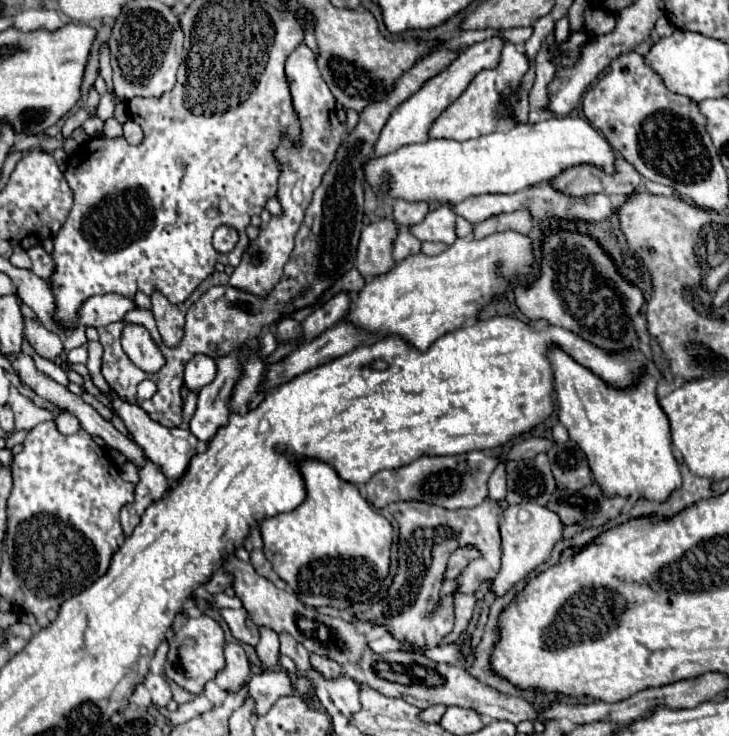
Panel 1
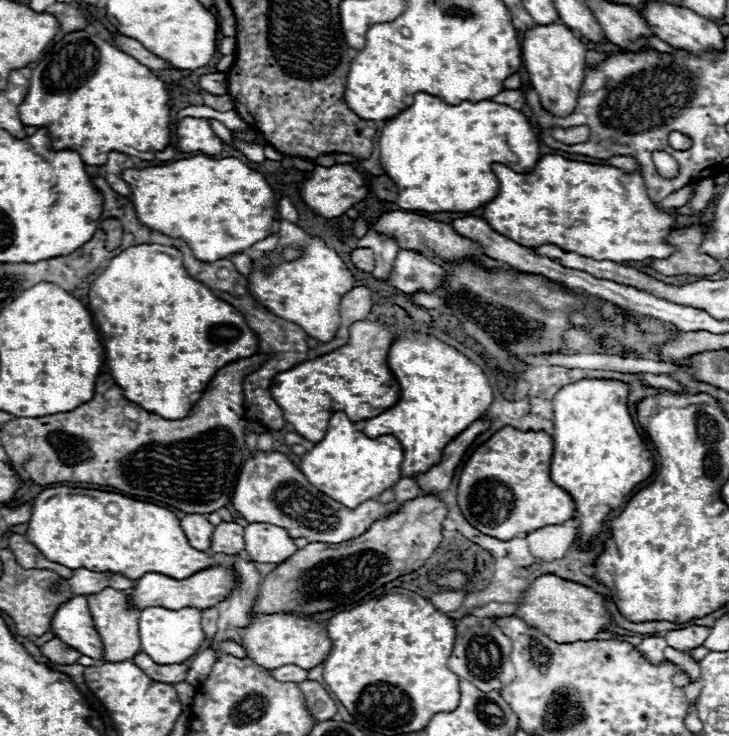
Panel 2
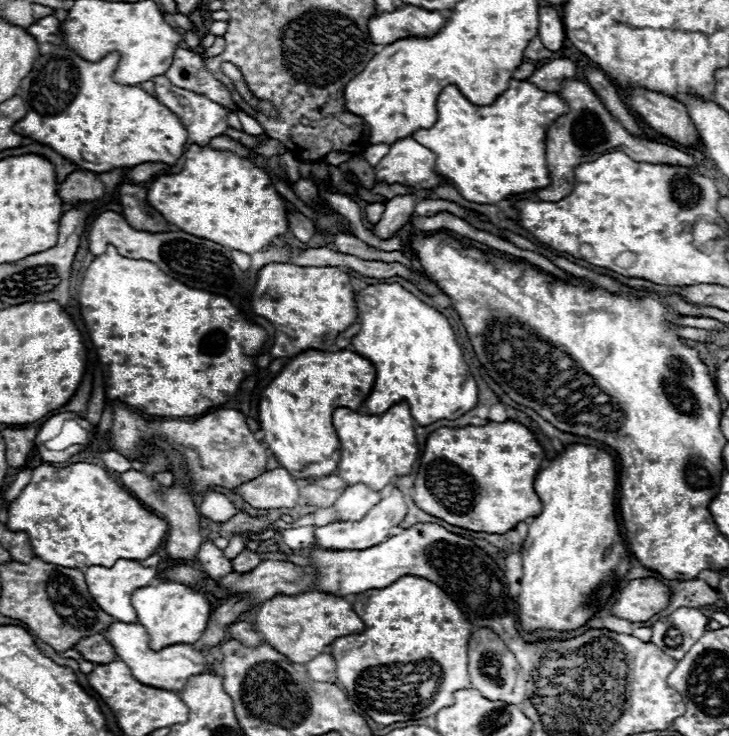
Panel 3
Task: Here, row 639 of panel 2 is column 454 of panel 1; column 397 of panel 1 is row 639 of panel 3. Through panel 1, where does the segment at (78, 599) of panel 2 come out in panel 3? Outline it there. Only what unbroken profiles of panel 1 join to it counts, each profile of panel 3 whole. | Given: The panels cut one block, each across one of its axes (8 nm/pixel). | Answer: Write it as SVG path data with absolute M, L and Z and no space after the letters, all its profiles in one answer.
M114 622L106 630L104 636L112 642L112 646L114 646L116 654L118 654L118 660L122 660L132 670L132 676L138 682L144 682L148 686L156 686L156 688L172 690L172 692L180 694L186 688L188 678L204 674L204 672L208 672L212 668L212 660L208 658L208 654L202 652L202 650L196 650L192 644L172 644L172 646L162 648L160 652L154 652L150 648L148 632L140 624Z

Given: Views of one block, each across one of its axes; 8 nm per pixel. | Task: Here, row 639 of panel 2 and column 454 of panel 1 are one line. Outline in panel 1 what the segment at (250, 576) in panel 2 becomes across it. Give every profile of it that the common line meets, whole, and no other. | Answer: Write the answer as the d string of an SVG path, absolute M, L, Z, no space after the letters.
M448 204L432 208L420 224L414 224L410 232L422 242L454 244L456 240L456 214Z

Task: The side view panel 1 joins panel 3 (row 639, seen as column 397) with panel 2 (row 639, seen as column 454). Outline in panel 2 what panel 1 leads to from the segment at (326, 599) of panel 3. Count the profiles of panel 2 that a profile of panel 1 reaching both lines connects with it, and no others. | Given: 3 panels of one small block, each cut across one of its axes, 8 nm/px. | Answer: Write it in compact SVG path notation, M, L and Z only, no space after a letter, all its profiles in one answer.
M294 614L256 616L250 626L240 630L240 636L242 636L242 648L246 648L246 656L266 670L274 670L286 664L296 664L304 670L310 670L322 664L328 652L332 650L332 642L326 630L318 622L310 618L298 618Z

